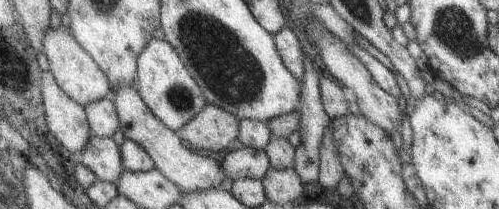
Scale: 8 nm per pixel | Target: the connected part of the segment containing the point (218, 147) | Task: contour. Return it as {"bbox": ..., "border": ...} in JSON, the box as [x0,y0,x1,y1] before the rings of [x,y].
{"bbox":[175,103,240,151],"border":[[[206,103],[205,107],[192,117],[182,128],[175,133],[193,150],[207,149],[207,151],[225,151],[238,138],[240,121],[233,114]]]}

